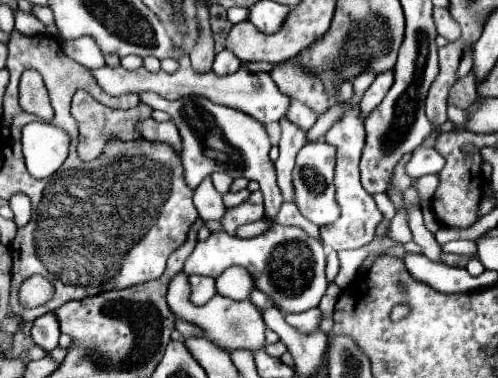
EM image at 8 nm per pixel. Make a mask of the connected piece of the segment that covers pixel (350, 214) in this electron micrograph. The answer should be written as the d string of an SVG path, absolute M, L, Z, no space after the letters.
M345 106L345 112L341 114L341 118L325 134L325 140L337 148L335 186L337 186L337 204L341 208L341 216L337 222L321 228L321 240L325 246L329 246L337 252L363 248L375 238L377 224L383 220L383 216L377 210L373 196L363 190L361 180L359 180L359 158L361 158L361 150L365 146L365 128L363 128L363 118L359 114L359 108Z

